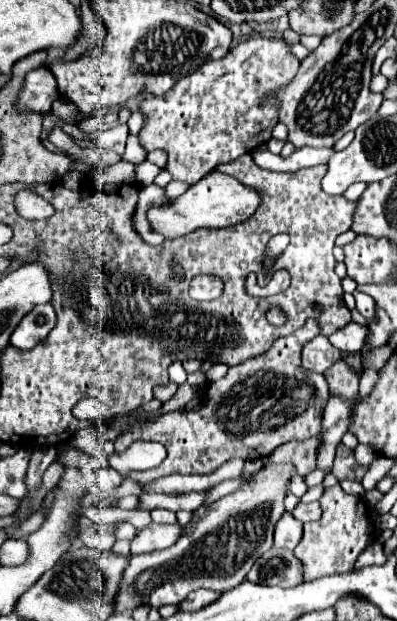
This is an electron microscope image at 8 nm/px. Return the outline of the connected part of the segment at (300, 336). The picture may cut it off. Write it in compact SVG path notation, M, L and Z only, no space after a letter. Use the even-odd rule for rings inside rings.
M308 319L296 333L276 339L268 353L234 365L228 369L226 377L208 383L198 411L174 411L156 421L140 421L124 429L114 443L116 451L122 451L122 439L124 449L136 439L146 439L162 443L168 451L166 459L158 467L148 471L130 471L128 477L138 483L150 483L172 473L204 475L216 471L232 457L246 461L262 459L286 441L302 441L318 435L322 411L328 403L328 383L320 373L310 373L300 363L302 347L316 335L320 335L320 325L318 321ZM298 385L302 385L302 395L294 391ZM312 387L316 387L316 395L312 395Z

